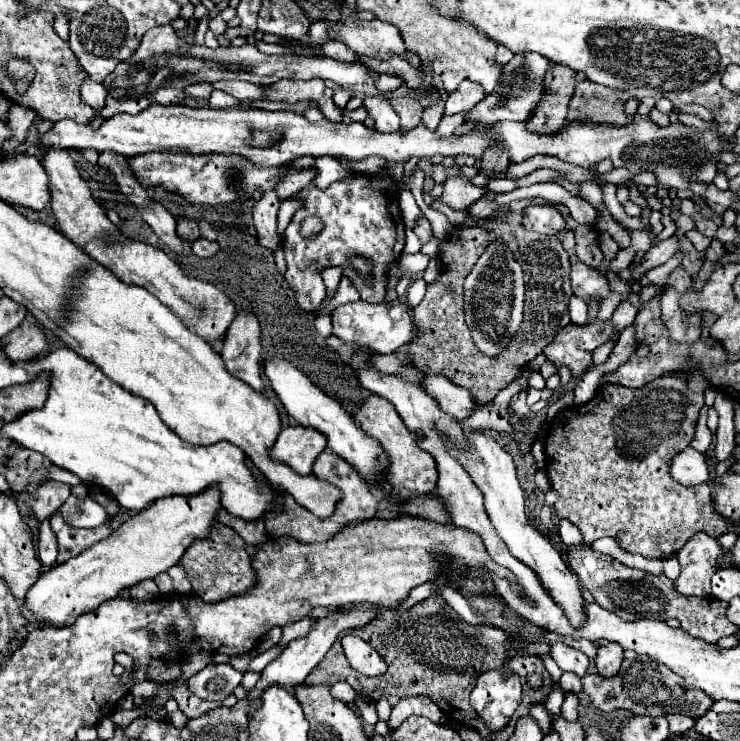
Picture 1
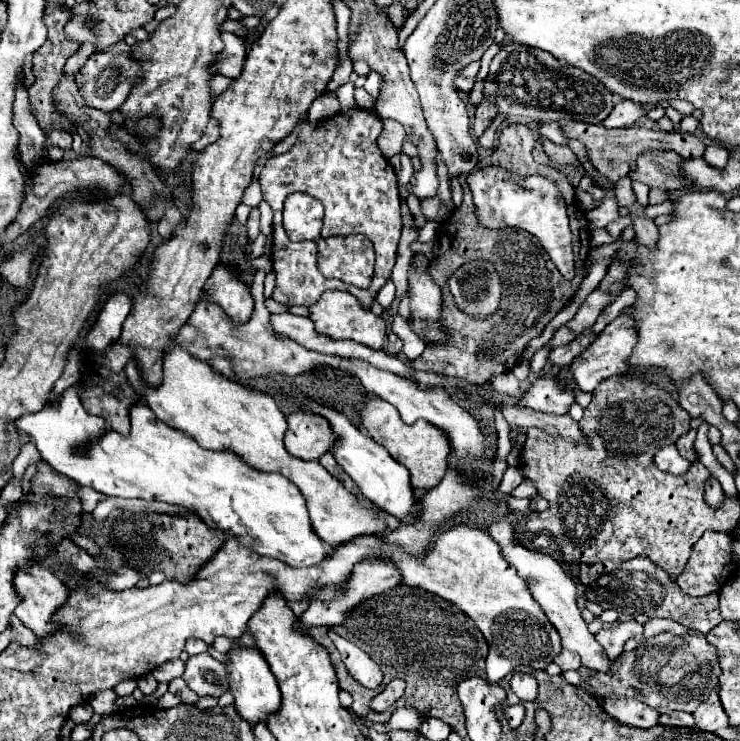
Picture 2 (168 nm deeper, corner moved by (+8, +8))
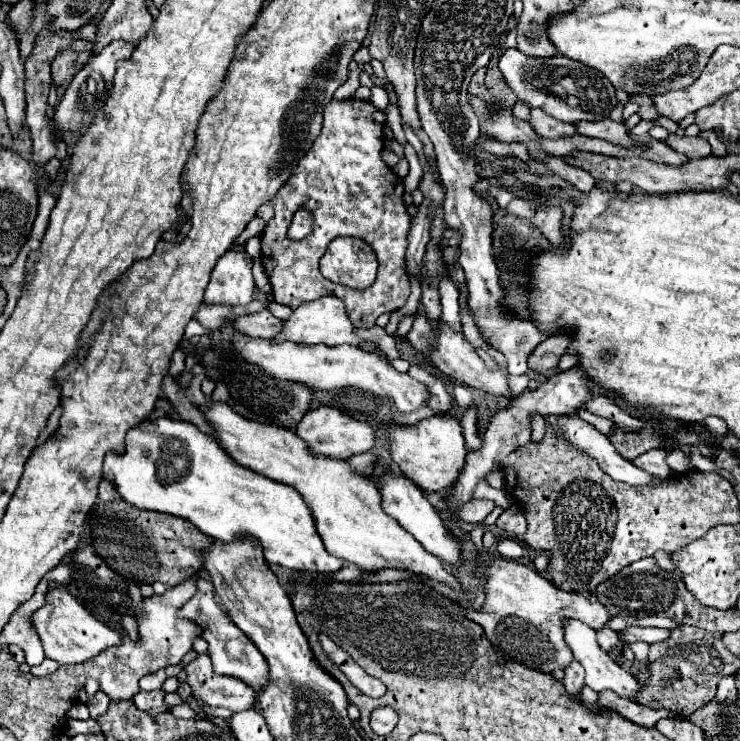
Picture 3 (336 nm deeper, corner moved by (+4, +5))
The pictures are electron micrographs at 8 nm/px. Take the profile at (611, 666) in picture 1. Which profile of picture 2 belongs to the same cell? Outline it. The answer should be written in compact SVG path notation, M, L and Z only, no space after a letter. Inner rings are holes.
M628 620L628 622L620 622L614 628L602 628L596 634L596 640L604 646L608 658L616 660L622 654L624 642L630 640L630 638L638 638L638 636L642 636L642 624Z

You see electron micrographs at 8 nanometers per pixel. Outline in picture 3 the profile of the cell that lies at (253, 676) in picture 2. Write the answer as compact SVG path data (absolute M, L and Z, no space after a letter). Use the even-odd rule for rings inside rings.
M200 579L198 581L198 593L188 603L184 603L180 615L186 617L186 619L196 621L204 629L202 637L210 645L208 655L210 655L214 671L218 675L236 677L236 679L244 681L256 695L266 687L266 683L268 683L268 663L266 663L264 655L256 649L256 645L242 631L238 631L234 621L218 605L218 599L214 595L214 585L212 585L210 579Z

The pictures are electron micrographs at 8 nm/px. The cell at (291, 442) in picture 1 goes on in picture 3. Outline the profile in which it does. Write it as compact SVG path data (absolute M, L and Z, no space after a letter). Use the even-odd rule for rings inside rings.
M318 407L314 411L308 411L302 421L296 427L298 437L302 437L308 445L308 451L316 457L330 457L330 459L348 459L356 453L366 453L374 445L374 431L346 413L340 413L332 407Z

